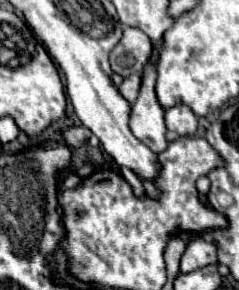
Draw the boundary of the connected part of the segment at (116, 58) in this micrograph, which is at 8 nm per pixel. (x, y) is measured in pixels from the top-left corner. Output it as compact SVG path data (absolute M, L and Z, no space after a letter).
M123 27L123 37L111 51L111 69L121 77L141 73L145 61L151 57L151 39L135 27Z

